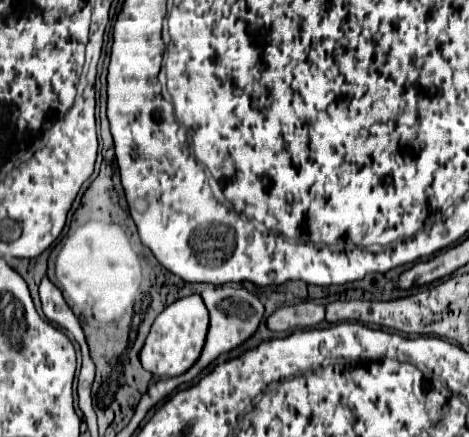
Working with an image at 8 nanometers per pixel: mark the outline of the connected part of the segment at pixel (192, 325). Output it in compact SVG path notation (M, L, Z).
M199 294L181 298L167 306L151 326L145 346L141 350L141 364L157 378L171 378L185 374L201 356L209 330L209 310Z

